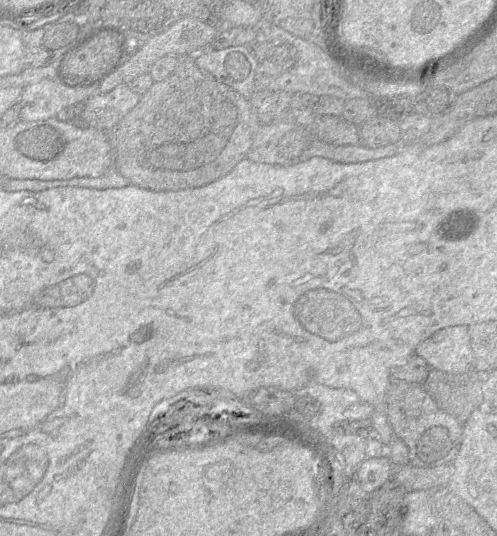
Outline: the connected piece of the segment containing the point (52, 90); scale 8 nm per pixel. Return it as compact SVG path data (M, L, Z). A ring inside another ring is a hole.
M55 79L41 80L22 88L19 120L44 121L55 118L66 107L85 102L99 94L99 85L88 88L70 88Z

